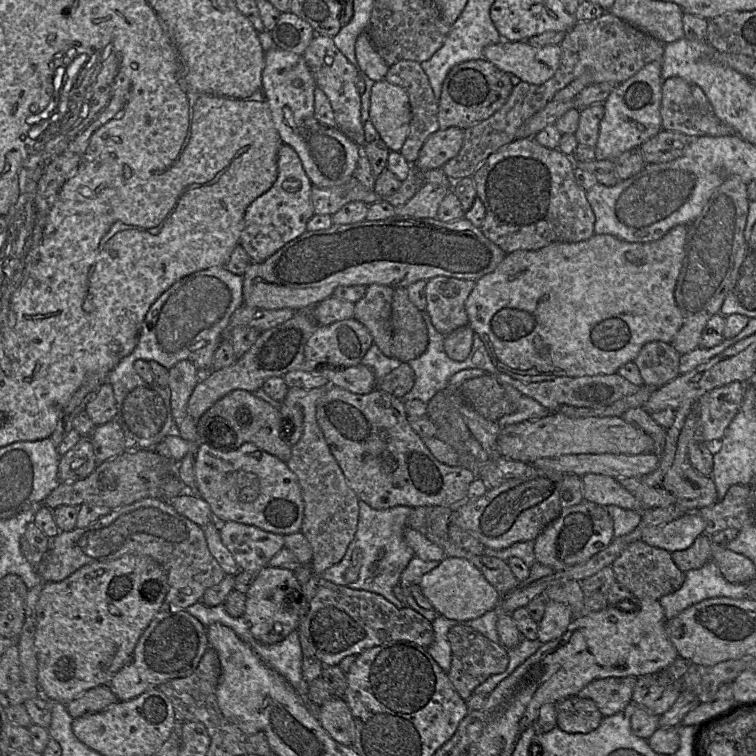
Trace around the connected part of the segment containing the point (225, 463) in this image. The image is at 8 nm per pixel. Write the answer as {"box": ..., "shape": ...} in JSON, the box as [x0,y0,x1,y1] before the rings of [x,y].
{"box":[195,442,304,535],"shape":[[[200,442],[196,453],[195,478],[196,494],[209,504],[214,521],[218,523],[233,521],[281,535],[301,530],[304,502],[297,476],[284,461],[253,443],[226,450]]]}

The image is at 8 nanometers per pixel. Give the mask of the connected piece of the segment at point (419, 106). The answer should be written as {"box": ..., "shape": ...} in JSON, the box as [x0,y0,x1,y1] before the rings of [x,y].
{"box":[385,60,440,165],"shape":[[[401,60],[393,64],[389,67],[387,74],[385,75],[385,80],[391,84],[403,87],[409,96],[411,106],[410,130],[400,153],[413,165],[418,159],[419,152],[424,142],[432,133],[440,129],[438,122],[438,102],[435,99],[428,76],[419,62]]]}

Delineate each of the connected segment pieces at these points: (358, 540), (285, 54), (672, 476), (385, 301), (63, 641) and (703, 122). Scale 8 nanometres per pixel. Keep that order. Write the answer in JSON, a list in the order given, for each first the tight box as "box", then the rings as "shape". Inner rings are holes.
[{"box":[320,499,415,608],"shape":[[[360,499],[358,504],[359,520],[353,539],[349,543],[342,559],[323,571],[320,576],[337,585],[379,594],[397,608],[407,608],[408,606],[394,595],[393,588],[399,584],[403,570],[410,560],[415,557],[413,550],[404,539],[404,530],[408,526],[407,519],[413,511],[413,508],[410,506],[395,506],[378,510],[372,508]],[[354,549],[359,549],[361,551],[362,562],[357,580],[352,583],[347,583],[344,577],[345,571],[351,565],[351,556]],[[380,549],[385,550],[383,557],[379,557],[378,555]]]},{"box":[262,47,360,188],"shape":[[[278,47],[266,51],[262,86],[269,103],[274,127],[282,143],[295,150],[312,185],[330,188],[348,182],[354,175],[360,158],[360,146],[345,136],[337,127],[327,127],[315,118],[316,82],[303,55]]]},{"box":[615,399,717,514],"shape":[[[698,399],[685,401],[675,410],[673,423],[666,429],[666,442],[656,470],[638,478],[615,478],[637,498],[644,510],[674,506],[682,511],[682,514],[686,514],[717,503],[714,482],[709,476],[698,473],[688,458],[688,445],[697,436],[698,418]]]},{"box":[354,285,394,357],"shape":[[[369,285],[363,298],[354,305],[354,318],[369,330],[374,344],[387,357],[393,357],[391,312],[394,291],[386,285]]]},{"box":[35,555,169,705],"shape":[[[125,555],[119,559],[85,565],[61,582],[46,583],[36,606],[35,648],[37,685],[49,702],[67,705],[84,692],[108,685],[127,663],[169,590],[163,567],[149,556]]]},{"box":[660,77,735,137],"shape":[[[679,77],[662,83],[660,116],[662,130],[688,137],[735,136],[735,129],[720,120],[711,110],[701,109],[691,93],[691,85]]]}]

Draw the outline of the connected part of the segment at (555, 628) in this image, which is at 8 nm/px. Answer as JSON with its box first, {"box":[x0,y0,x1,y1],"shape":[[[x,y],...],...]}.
{"box":[538,600,573,644],"shape":[[[548,600],[543,618],[538,623],[538,639],[542,644],[561,637],[573,621],[570,608],[560,602]]]}

